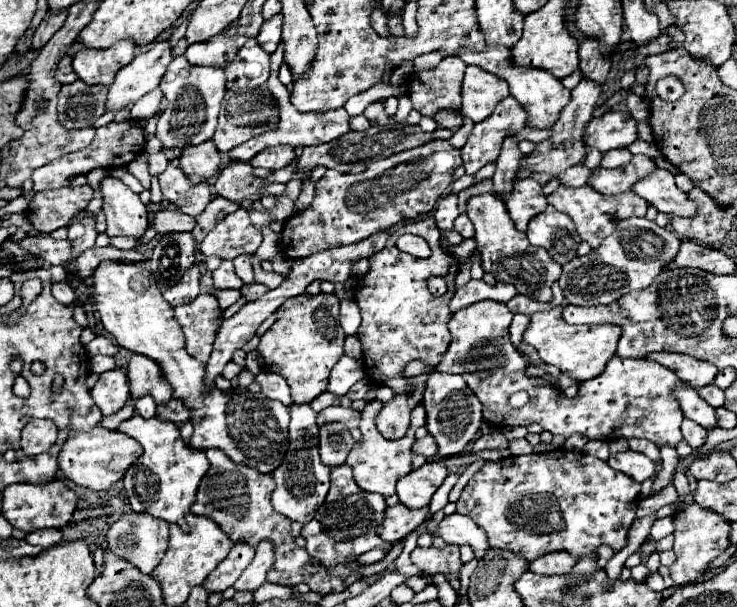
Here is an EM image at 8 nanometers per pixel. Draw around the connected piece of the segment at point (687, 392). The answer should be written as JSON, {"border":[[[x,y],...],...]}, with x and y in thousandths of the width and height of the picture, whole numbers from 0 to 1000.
{"border":[[[936,636],[917,639],[915,652],[917,652],[917,659],[920,659],[920,666],[923,666],[931,689],[942,692],[944,699],[950,699],[955,705],[974,702],[972,679],[947,652],[947,646],[942,639],[936,639]]]}

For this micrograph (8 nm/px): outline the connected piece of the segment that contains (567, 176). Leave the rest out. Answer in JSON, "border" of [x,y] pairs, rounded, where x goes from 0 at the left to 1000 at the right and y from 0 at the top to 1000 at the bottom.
{"border":[[[779,273],[779,277],[771,277],[765,287],[757,290],[760,303],[763,306],[771,306],[771,310],[784,310],[784,306],[792,306],[798,300],[798,290],[801,290],[801,277],[795,273]]]}

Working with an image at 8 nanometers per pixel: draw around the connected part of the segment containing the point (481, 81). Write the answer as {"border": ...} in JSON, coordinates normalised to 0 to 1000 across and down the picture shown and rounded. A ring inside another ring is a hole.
{"border":[[[635,109],[630,122],[630,138],[627,138],[627,191],[638,194],[640,201],[651,201],[662,194],[673,171],[689,158],[689,138],[649,112],[649,109]]]}

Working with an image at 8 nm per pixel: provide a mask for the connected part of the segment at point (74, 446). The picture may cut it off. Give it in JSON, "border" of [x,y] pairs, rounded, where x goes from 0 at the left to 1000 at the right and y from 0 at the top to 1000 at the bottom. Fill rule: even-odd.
{"border":[[[133,699],[119,712],[95,715],[84,735],[79,764],[81,764],[84,781],[95,787],[98,794],[103,794],[106,801],[114,801],[122,807],[147,807],[160,791],[168,787],[171,774],[187,751],[193,751],[193,735],[182,722],[160,708],[147,708]]]}

